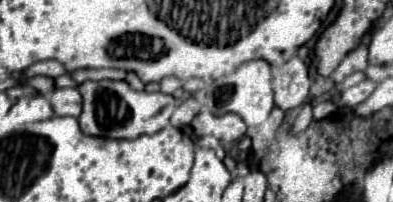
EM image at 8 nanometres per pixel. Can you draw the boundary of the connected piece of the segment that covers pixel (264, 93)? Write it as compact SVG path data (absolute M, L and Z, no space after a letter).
M251 60L239 66L235 72L221 76L219 80L205 88L205 106L215 116L223 116L229 112L239 114L247 126L263 124L275 106L269 64L265 60Z

